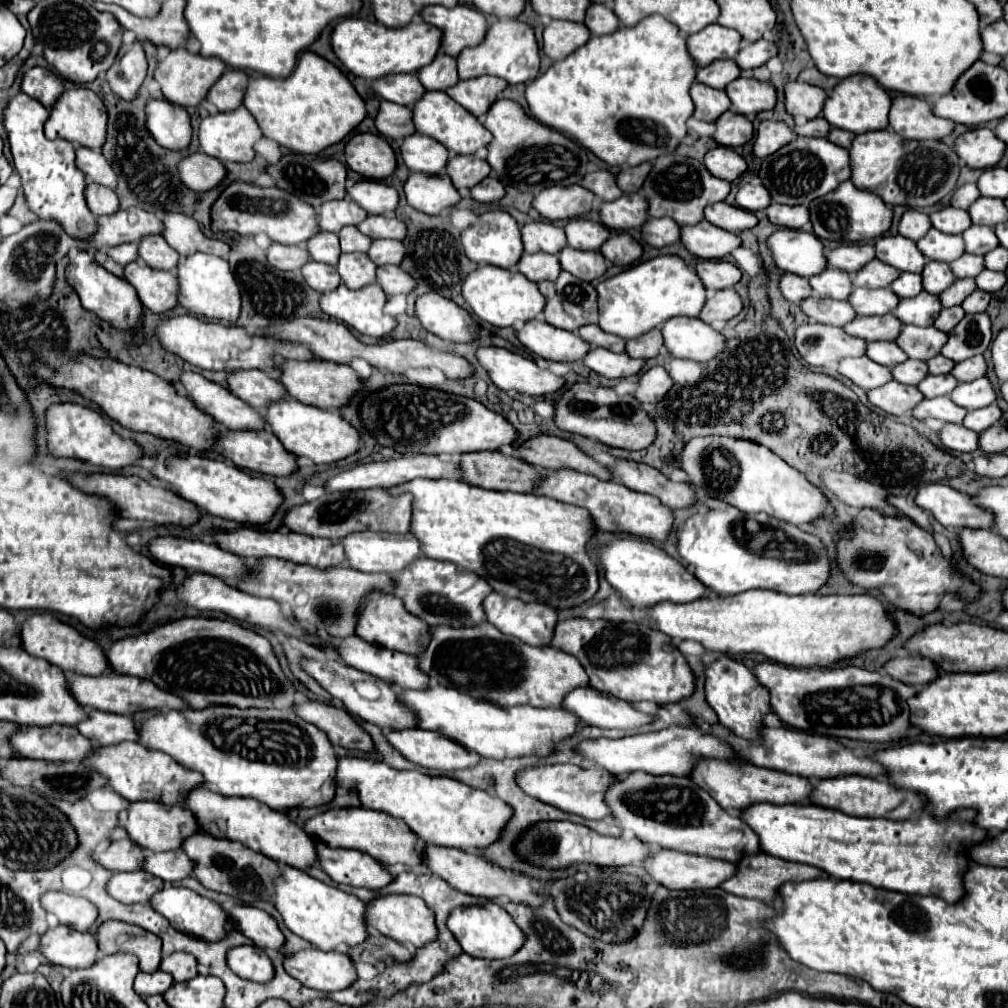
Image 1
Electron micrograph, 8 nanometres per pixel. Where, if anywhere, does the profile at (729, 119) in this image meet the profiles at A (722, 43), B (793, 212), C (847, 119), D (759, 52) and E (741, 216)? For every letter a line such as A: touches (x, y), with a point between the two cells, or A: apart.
A: apart
B: apart
C: apart
D: apart
E: apart

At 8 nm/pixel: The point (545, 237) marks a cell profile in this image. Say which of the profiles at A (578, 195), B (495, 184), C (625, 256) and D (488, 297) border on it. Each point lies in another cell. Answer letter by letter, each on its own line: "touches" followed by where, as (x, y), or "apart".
A: touches (545, 219)
B: apart
C: apart
D: apart

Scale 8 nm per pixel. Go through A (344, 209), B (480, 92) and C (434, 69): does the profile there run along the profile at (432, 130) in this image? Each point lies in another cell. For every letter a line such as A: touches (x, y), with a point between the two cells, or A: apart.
A: apart
B: touches (462, 106)
C: touches (436, 89)

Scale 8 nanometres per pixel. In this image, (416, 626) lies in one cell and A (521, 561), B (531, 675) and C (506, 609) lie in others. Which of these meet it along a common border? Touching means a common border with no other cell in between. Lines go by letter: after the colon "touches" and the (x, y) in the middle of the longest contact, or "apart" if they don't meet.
A: apart
B: touches (428, 644)
C: apart

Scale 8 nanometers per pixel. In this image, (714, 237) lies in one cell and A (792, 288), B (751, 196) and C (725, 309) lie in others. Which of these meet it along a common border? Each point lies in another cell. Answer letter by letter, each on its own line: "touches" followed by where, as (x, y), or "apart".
A: apart
B: apart
C: apart

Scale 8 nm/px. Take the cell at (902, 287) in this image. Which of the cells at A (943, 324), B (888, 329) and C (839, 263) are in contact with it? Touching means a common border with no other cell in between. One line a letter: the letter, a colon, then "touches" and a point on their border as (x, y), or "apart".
A: apart
B: apart
C: apart

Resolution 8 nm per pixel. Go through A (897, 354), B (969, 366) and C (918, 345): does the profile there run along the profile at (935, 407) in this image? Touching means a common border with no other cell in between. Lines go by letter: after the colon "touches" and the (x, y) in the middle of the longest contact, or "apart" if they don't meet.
A: apart
B: apart
C: apart

